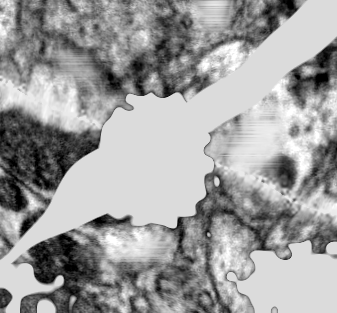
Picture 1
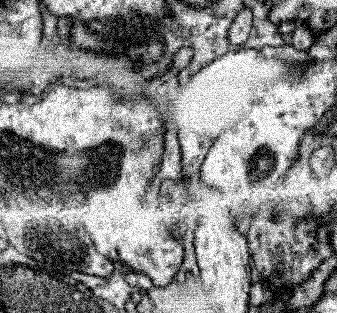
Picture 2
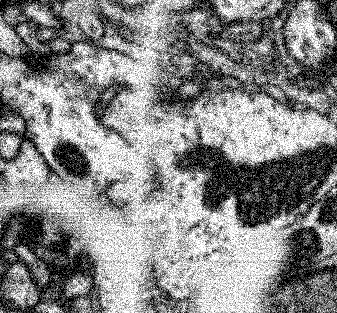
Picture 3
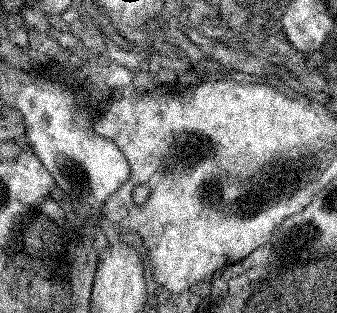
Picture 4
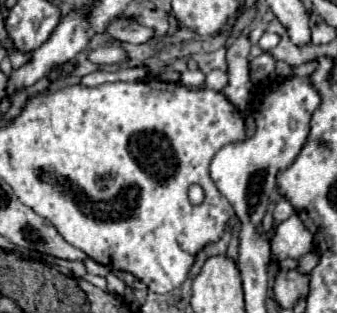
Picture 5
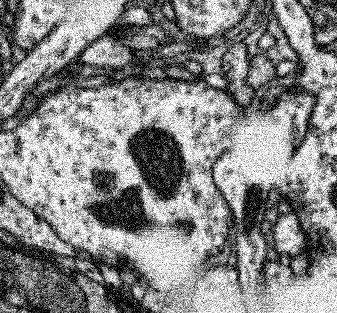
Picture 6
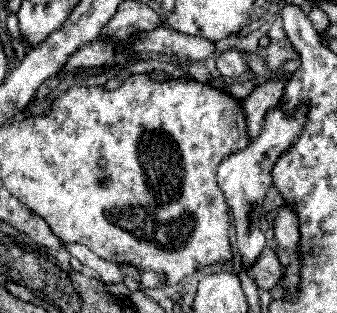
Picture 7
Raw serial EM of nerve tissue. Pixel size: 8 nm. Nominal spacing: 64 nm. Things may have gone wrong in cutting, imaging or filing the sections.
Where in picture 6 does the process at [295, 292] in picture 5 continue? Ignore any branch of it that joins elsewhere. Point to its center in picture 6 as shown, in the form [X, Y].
[277, 279]

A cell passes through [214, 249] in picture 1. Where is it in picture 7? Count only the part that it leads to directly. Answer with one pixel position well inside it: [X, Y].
[221, 304]

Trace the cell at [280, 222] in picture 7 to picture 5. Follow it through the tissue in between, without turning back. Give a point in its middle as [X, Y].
[293, 240]

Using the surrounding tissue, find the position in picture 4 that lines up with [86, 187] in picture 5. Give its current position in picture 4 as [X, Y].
[250, 187]

